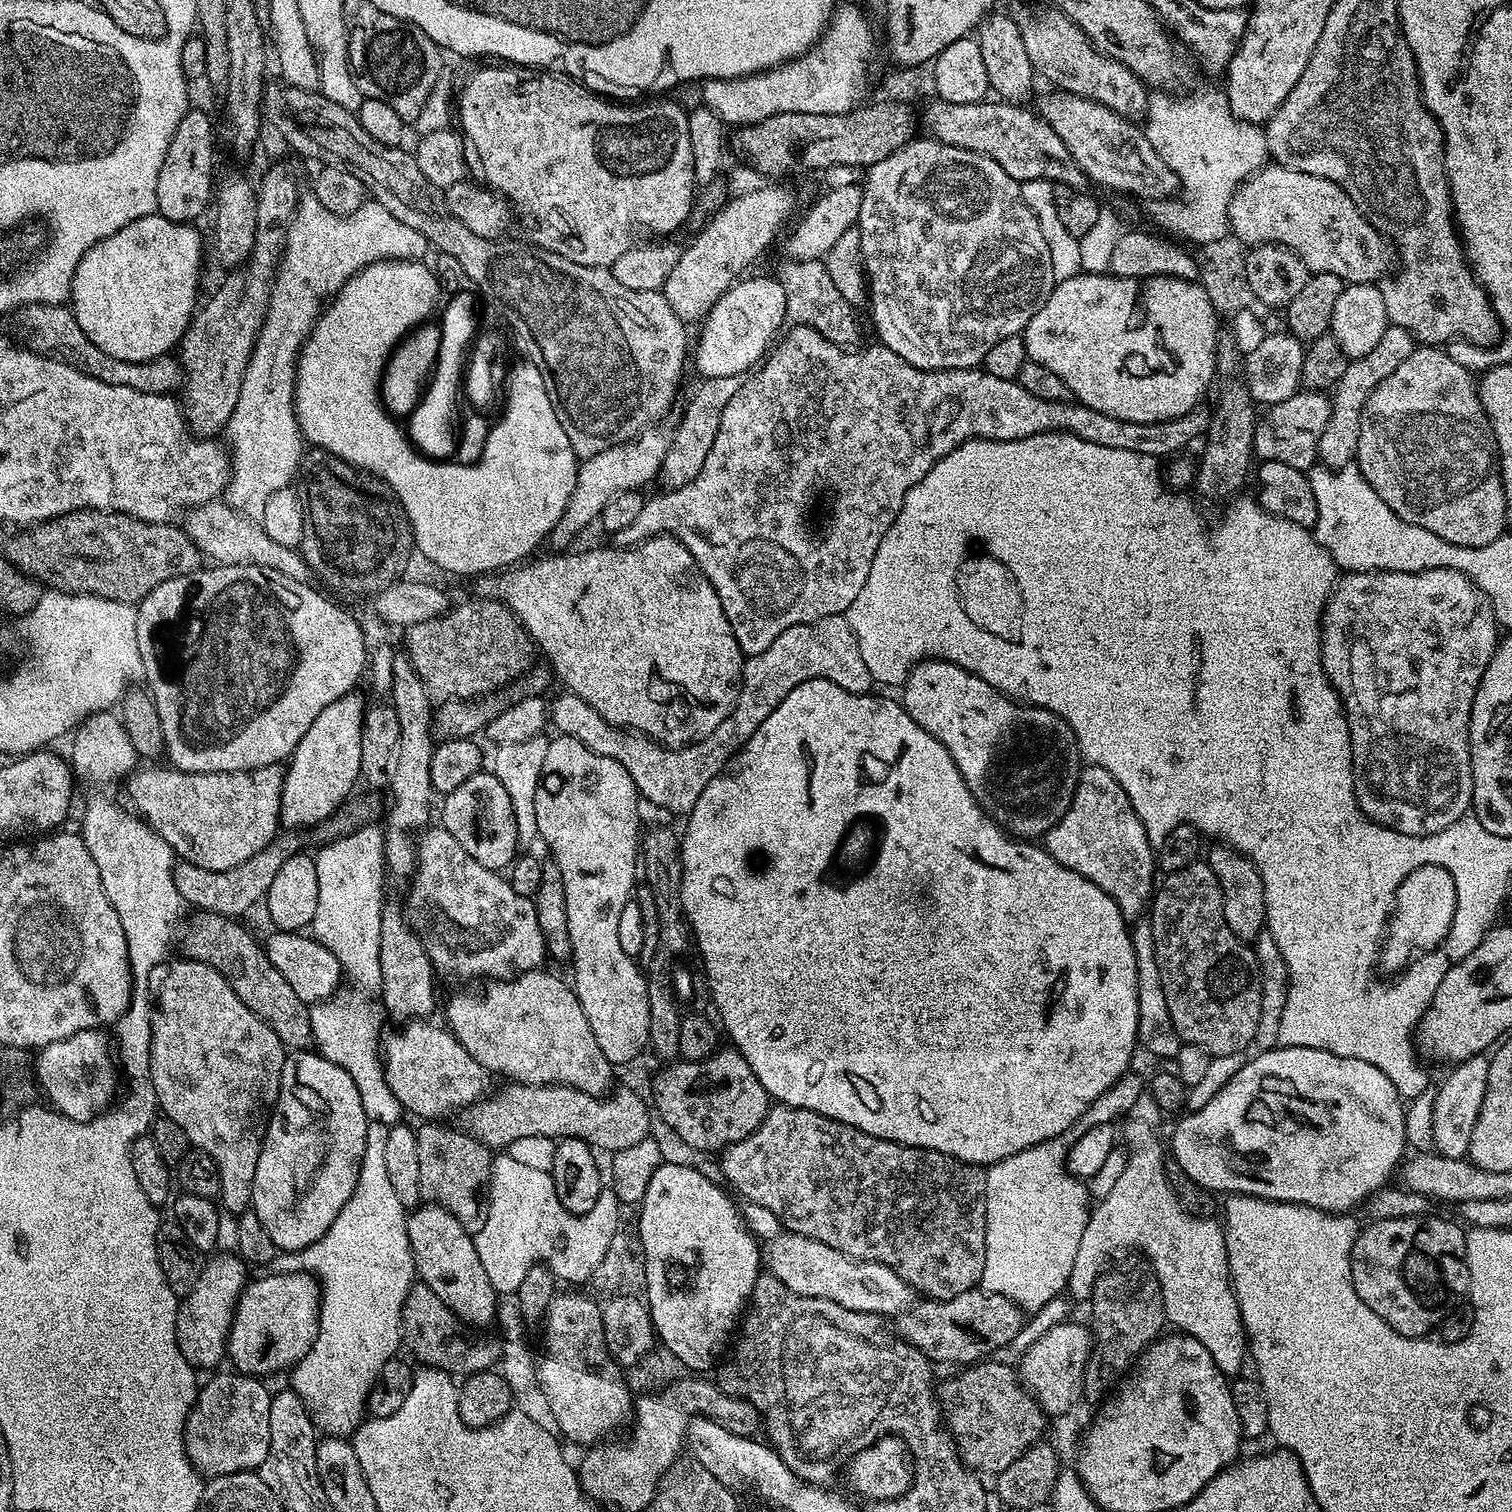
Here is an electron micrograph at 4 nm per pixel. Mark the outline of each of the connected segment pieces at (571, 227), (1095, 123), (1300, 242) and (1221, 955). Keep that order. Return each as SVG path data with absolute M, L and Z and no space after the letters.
M496 66L500 68L484 68L481 72L476 72L468 80L468 85L464 88L464 93L460 96L460 112L458 108L458 125L459 131L464 137L465 149L470 153L471 159L480 167L480 172L483 183L487 187L491 188L493 192L504 197L508 201L509 205L514 209L515 215L518 217L518 224L520 220L520 228L525 232L527 243L536 245L537 248L546 250L547 252L553 252L558 254L562 258L566 258L570 262L578 262L578 266L594 266L595 268L607 268L611 269L612 264L616 263L618 258L622 254L625 254L628 248L634 244L632 239L632 228L640 228L643 224L648 224L648 228L652 232L676 232L684 223L688 220L688 215L692 212L692 199L696 196L696 190L698 190L698 183L695 178L695 166L694 166L694 151L691 149L690 144L690 126L688 125L687 111L682 110L676 104L671 104L670 101L664 100L668 98L652 98L649 104L640 104L644 102L617 102L612 98L605 98L592 91L591 88L584 87L579 80L571 79L563 74L557 74L551 70L537 70L527 66Z
M1052 90L1049 96L1041 98L1038 114L1052 127L1054 134L1058 134L1058 138L1062 138L1062 142L1066 142L1066 150L1070 150L1070 154L1074 154L1074 162L1078 162L1078 166L1088 175L1089 181L1093 185L1101 184L1104 188L1113 188L1116 192L1137 196L1138 199L1144 200L1143 202L1167 200L1180 192L1180 179L1174 174L1174 170L1170 170L1170 166L1166 166L1166 162L1162 162L1158 150L1154 150L1154 146L1150 146L1143 127L1114 114L1106 106L1069 92Z
M1275 162L1249 176L1233 192L1228 211L1228 227L1231 235L1236 235L1244 246L1281 244L1303 258L1309 273L1338 274L1338 278L1342 278L1348 284L1383 281L1394 268L1394 249L1391 243L1363 216L1360 206L1337 184L1326 178L1318 178L1314 174L1302 174L1298 170L1283 168Z
M1197 862L1167 873L1163 879L1150 901L1150 923L1162 989L1174 1030L1183 1043L1202 1046L1212 1057L1244 1052L1247 1044L1255 1041L1258 1014L1262 1014L1262 978L1256 949L1238 939L1234 930L1226 926L1220 883L1207 862Z

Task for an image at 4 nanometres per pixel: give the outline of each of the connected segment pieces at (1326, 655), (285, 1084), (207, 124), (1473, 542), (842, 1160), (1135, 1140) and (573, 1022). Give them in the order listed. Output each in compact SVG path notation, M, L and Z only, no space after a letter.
M1435 568L1425 572L1349 572L1337 579L1320 626L1320 661L1328 681L1340 696L1340 706L1348 720L1352 743L1352 777L1358 806L1375 824L1398 830L1411 836L1429 836L1446 830L1472 807L1472 759L1468 745L1468 727L1474 706L1474 694L1486 674L1486 666L1498 643L1496 615L1490 606L1490 598L1473 584L1472 579L1453 568Z
M292 1050L285 1055L280 1093L268 1118L262 1154L258 1154L251 1206L251 1211L258 1214L258 1222L262 1222L262 1230L270 1234L280 1252L302 1250L321 1240L326 1230L334 1226L338 1210L346 1206L350 1194L356 1189L369 1123L366 1110L362 1110L358 1086L354 1086L354 1078L350 1078L342 1066L330 1062L316 1050Z
M189 110L182 118L182 122L178 122L178 130L174 130L174 138L170 142L170 146L166 150L166 158L162 162L162 170L158 170L158 186L156 187L156 212L159 213L163 219L173 220L185 226L196 222L196 219L203 214L204 211L209 211L210 205L214 200L214 179L212 180L212 120L204 112L196 112L196 110Z
M1416 346L1413 347L1410 358L1390 374L1373 392L1362 410L1362 422L1358 430L1358 450L1354 461L1360 473L1374 486L1374 494L1398 514L1406 522L1414 526L1422 526L1422 530L1430 530L1430 534L1438 534L1438 538L1446 538L1446 542L1454 542L1458 546L1473 548L1474 546L1486 546L1494 542L1494 538L1505 535L1504 523L1509 523L1509 516L1506 514L1506 498L1504 497L1504 483L1500 480L1500 465L1496 451L1496 439L1492 436L1492 427L1488 421L1486 410L1482 410L1480 393L1477 381L1455 360L1454 357L1440 346Z
M779 1102L769 1107L766 1118L758 1126L758 1130L754 1130L754 1134L742 1138L742 1142L734 1142L730 1147L723 1149L718 1159L720 1159L721 1174L745 1196L743 1199L749 1204L766 1206L766 1210L771 1210L787 1231L797 1232L806 1238L814 1238L818 1242L826 1242L826 1246L834 1246L834 1250L852 1256L855 1260L884 1264L890 1270L894 1270L898 1278L902 1278L902 1282L906 1282L913 1293L923 1294L929 1300L949 1300L958 1294L966 1294L966 1290L979 1285L982 1266L986 1266L986 1178L985 1169L979 1164L967 1164L958 1158L929 1148L911 1148L898 1142L874 1138L874 1134L866 1134L846 1122L838 1122L814 1110L795 1108Z
M1141 1094L1138 1102L1130 1106L1128 1113L1122 1117L1124 1132L1132 1143L1132 1153L1124 1164L1124 1169L1116 1176L1112 1189L1100 1200L1100 1205L1091 1209L1086 1230L1082 1230L1082 1238L1074 1258L1074 1267L1070 1270L1070 1278L1066 1289L1067 1295L1073 1301L1089 1299L1092 1287L1096 1285L1105 1267L1104 1259L1108 1252L1120 1248L1124 1240L1140 1240L1140 1248L1148 1255L1151 1271L1160 1284L1160 1293L1164 1303L1164 1318L1173 1329L1181 1333L1198 1338L1206 1350L1210 1350L1210 1358L1222 1370L1225 1376L1236 1378L1241 1375L1244 1360L1249 1359L1248 1335L1244 1333L1244 1323L1238 1310L1236 1295L1232 1289L1232 1281L1228 1278L1228 1259L1226 1258L1226 1242L1221 1221L1216 1218L1193 1216L1184 1209L1176 1193L1168 1186L1168 1179L1164 1173L1166 1152L1160 1149L1160 1136L1156 1131L1160 1128L1162 1109L1151 1094Z
M544 971L521 972L515 978L489 979L484 992L454 993L448 1000L447 1027L466 1054L489 1074L497 1072L500 1076L509 1076L509 1081L518 1084L571 1084L591 1096L604 1096L613 1087L614 1066L606 1054L602 1054L602 1046L598 1046L590 1022L586 1022L575 987Z

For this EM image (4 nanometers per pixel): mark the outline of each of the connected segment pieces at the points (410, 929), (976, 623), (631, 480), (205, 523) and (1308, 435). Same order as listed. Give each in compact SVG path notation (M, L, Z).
M392 902L385 903L382 910L382 934L380 935L380 965L382 966L382 986L378 993L384 999L383 1011L394 1020L407 1022L431 1017L436 1008L436 979L426 946L420 941L415 927L406 919L406 912Z
M971 544L967 548L967 552L961 555L960 561L957 561L957 569L954 570L954 574L956 576L953 581L954 598L958 600L957 605L970 623L973 633L992 636L993 639L1000 639L1009 646L1019 646L1026 631L1026 610L1022 606L1024 590L1014 571L1010 570L1010 566L1004 563L1000 556L986 550L981 544Z
M660 426L644 429L634 442L619 444L610 450L602 450L602 454L594 454L589 460L583 461L576 470L576 489L550 537L553 549L564 550L568 543L579 534L583 528L595 525L600 519L600 512L618 494L643 489L643 484L654 481L660 475L660 467L669 443L669 433L663 432Z
M217 498L209 504L199 504L191 509L183 520L182 527L186 535L200 547L201 553L207 559L209 556L217 565L258 566L266 570L278 570L278 574L299 584L309 583L310 569L297 549L274 542L274 538L266 534L259 522L240 513L223 499Z
M1301 390L1286 398L1286 402L1278 402L1267 409L1268 412L1259 417L1254 430L1252 450L1257 461L1286 462L1286 466L1294 466L1308 470L1317 463L1318 438L1322 438L1322 430L1332 409L1329 397L1324 392Z

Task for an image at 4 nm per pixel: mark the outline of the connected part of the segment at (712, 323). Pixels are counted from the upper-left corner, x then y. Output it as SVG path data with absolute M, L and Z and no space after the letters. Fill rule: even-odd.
M756 276L753 280L748 279L741 279L733 284L730 290L726 290L726 294L722 294L722 298L718 298L718 302L708 311L702 322L704 330L700 334L700 345L697 348L695 345L694 348L694 364L696 360L696 368L701 372L700 376L703 379L730 378L731 376L745 375L749 370L755 369L765 359L770 345L777 339L781 329L785 327L788 320L786 294L782 290L779 279L772 277L771 280L768 276Z

